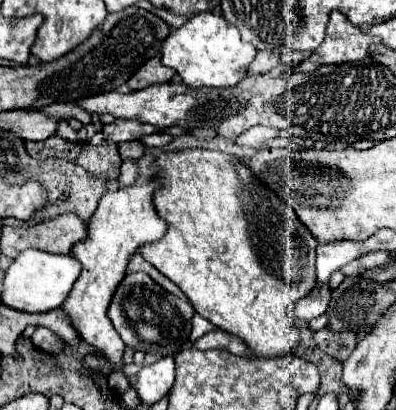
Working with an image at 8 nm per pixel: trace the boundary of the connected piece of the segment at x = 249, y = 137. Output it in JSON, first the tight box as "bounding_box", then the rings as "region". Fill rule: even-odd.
{"bounding_box":[236,125,278,149],"region":[[[256,125],[256,127],[246,129],[246,131],[236,139],[236,143],[238,143],[238,145],[244,145],[244,147],[262,149],[262,143],[268,141],[268,139],[272,139],[272,137],[278,137],[278,131],[276,131],[276,129]]]}

